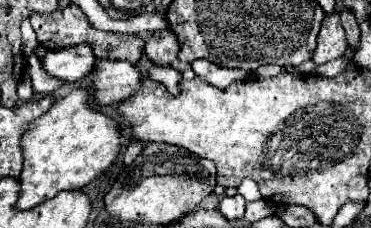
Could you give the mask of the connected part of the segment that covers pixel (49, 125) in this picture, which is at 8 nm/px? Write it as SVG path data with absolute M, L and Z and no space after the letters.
M74 89L28 125L20 149L24 153L24 167L18 175L20 197L16 207L18 211L26 211L52 199L60 191L82 189L102 175L120 151L120 129L116 121L92 107L86 89Z

